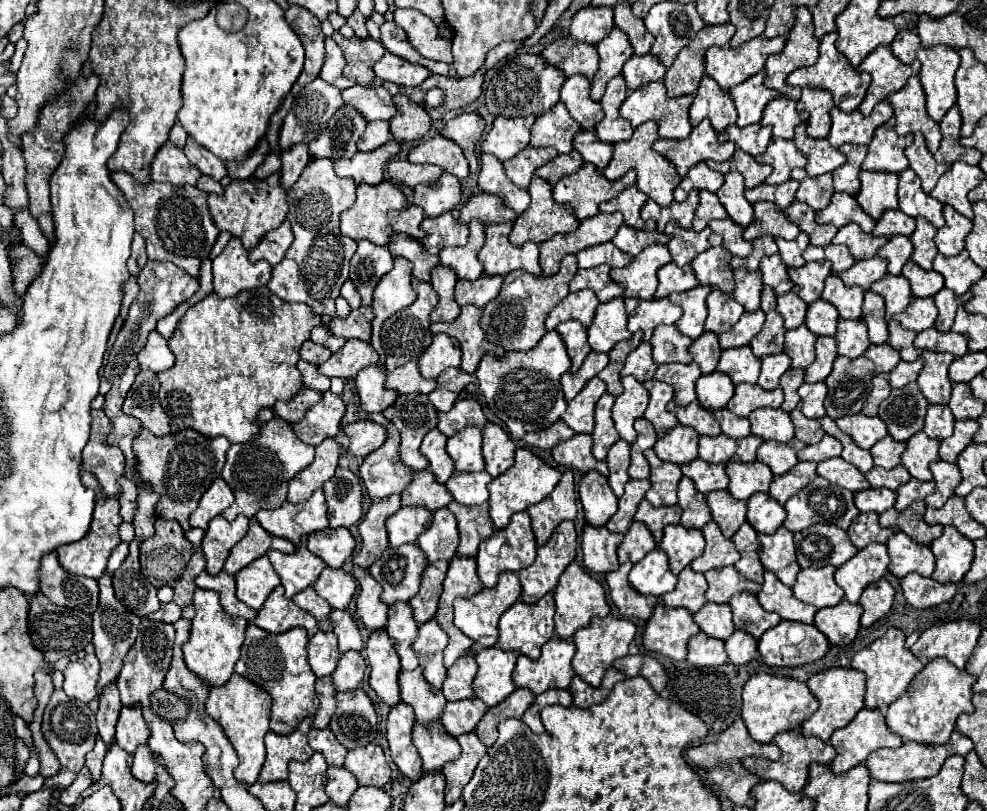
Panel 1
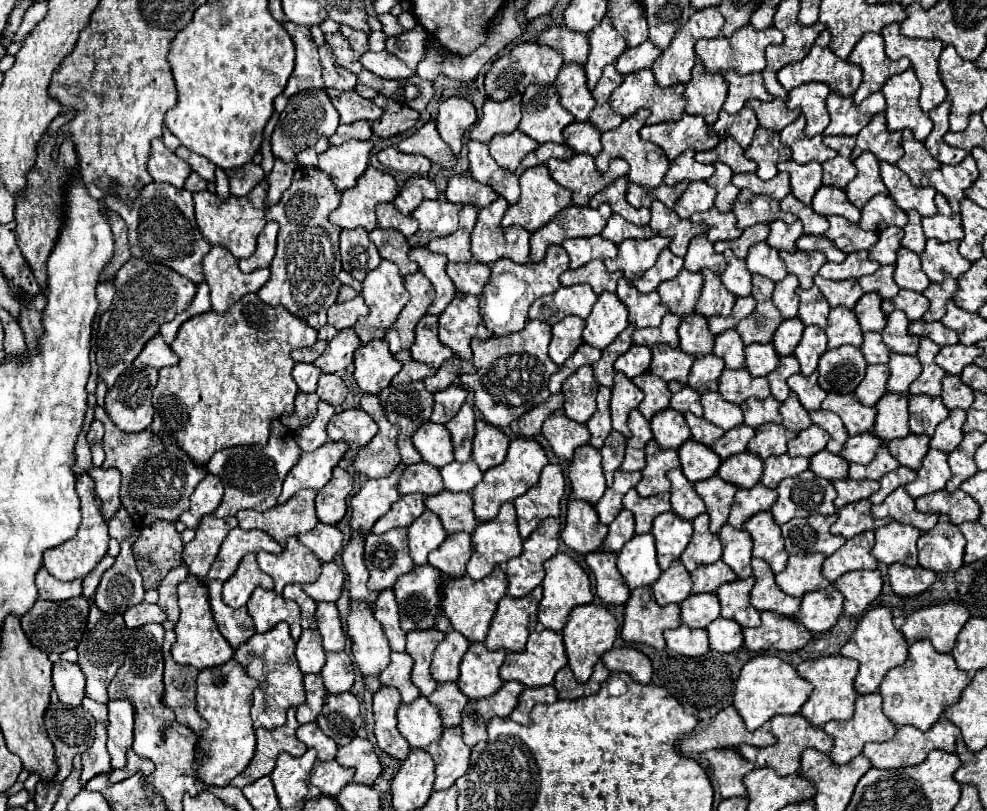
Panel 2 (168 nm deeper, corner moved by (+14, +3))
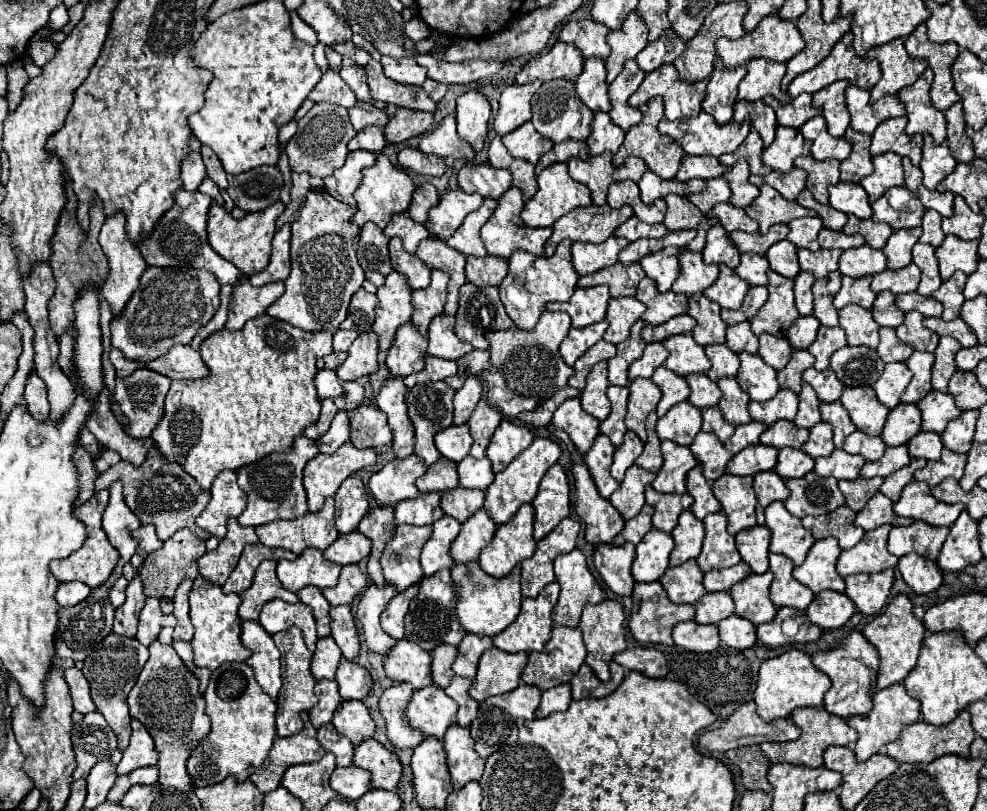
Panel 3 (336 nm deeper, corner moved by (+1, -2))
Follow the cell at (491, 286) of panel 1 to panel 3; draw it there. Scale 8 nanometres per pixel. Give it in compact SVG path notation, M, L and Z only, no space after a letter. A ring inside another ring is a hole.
M491 255L467 257L465 275L467 275L467 281L477 287L499 285L507 275L507 259L491 257Z

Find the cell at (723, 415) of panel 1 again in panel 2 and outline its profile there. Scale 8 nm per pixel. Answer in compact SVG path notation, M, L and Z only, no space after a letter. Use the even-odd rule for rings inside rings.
M704 392L702 408L704 408L704 418L722 430L730 430L744 422L740 406L722 400L718 392Z

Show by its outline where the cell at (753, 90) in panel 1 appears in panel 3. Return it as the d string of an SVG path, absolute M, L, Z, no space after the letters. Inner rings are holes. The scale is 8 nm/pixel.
M763 57L751 59L747 63L747 77L739 85L739 95L737 99L745 101L759 101L765 95L773 95L781 103L791 101L785 91L781 91L781 79L785 75L785 63L777 61L767 61Z

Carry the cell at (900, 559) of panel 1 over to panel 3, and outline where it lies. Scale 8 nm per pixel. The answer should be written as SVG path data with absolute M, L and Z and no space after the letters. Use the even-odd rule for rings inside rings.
M915 521L905 527L893 527L889 533L889 551L897 557L919 553L935 561L947 533L949 527L931 527L925 521Z

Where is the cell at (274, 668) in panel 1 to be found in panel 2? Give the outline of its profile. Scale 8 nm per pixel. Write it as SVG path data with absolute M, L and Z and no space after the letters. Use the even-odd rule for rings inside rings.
M280 622L266 634L254 634L246 644L240 644L240 648L234 652L234 660L258 680L256 694L262 692L262 698L252 702L252 720L254 728L266 728L274 730L286 722L288 708L296 708L304 702L304 686L302 686L302 672L298 668L298 662L294 658L294 646L296 642L290 636L288 624ZM262 658L264 658L264 672L262 672Z

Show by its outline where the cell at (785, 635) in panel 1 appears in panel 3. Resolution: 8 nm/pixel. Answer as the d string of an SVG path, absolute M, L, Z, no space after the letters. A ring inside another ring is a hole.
M791 607L780 608L773 621L757 627L757 639L767 647L815 642L819 635L821 629L807 621L806 612Z

